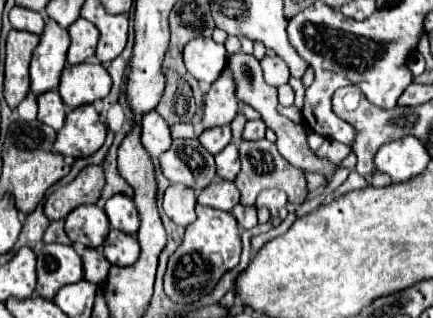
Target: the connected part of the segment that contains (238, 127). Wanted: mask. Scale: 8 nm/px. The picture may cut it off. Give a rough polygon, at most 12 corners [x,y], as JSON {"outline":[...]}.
{"outline":[[240,114],[232,120],[232,142],[242,140],[246,118]]}

